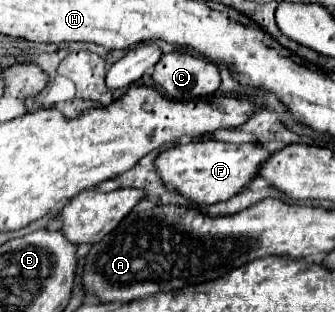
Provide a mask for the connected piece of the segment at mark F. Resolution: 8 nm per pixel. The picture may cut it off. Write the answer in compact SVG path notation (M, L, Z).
M203 140L203 142L175 144L167 148L157 156L155 170L167 188L191 200L193 206L209 206L239 194L243 186L257 176L261 162L265 162L269 154L271 152L261 148L261 144L227 144L227 142Z

